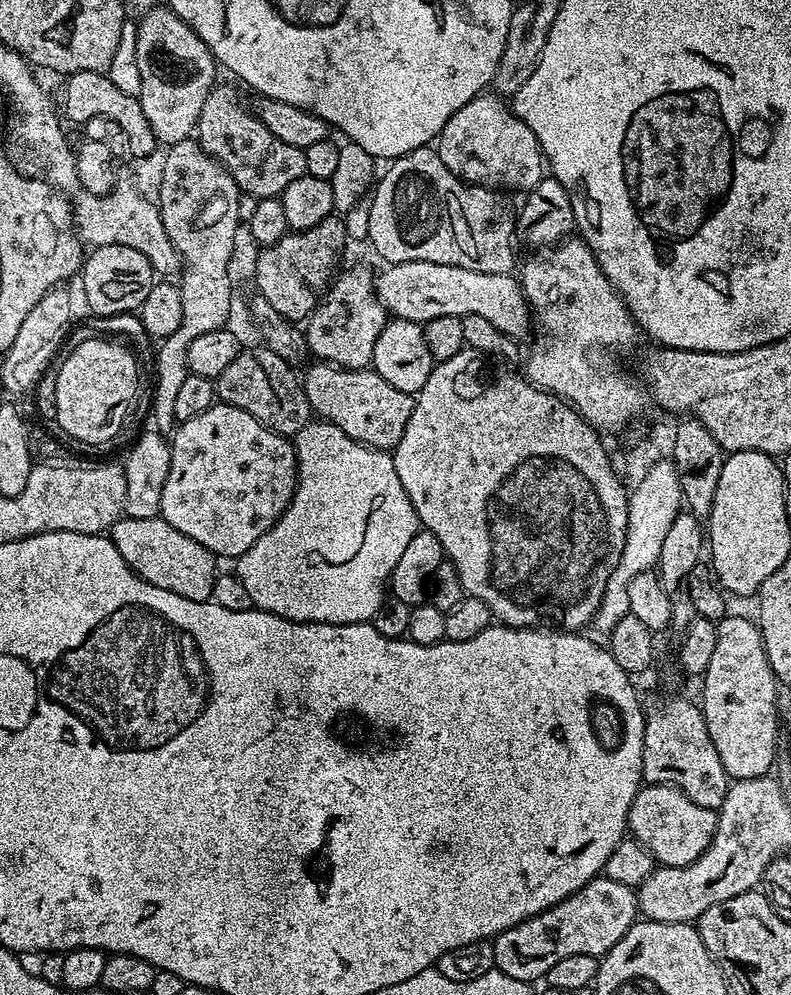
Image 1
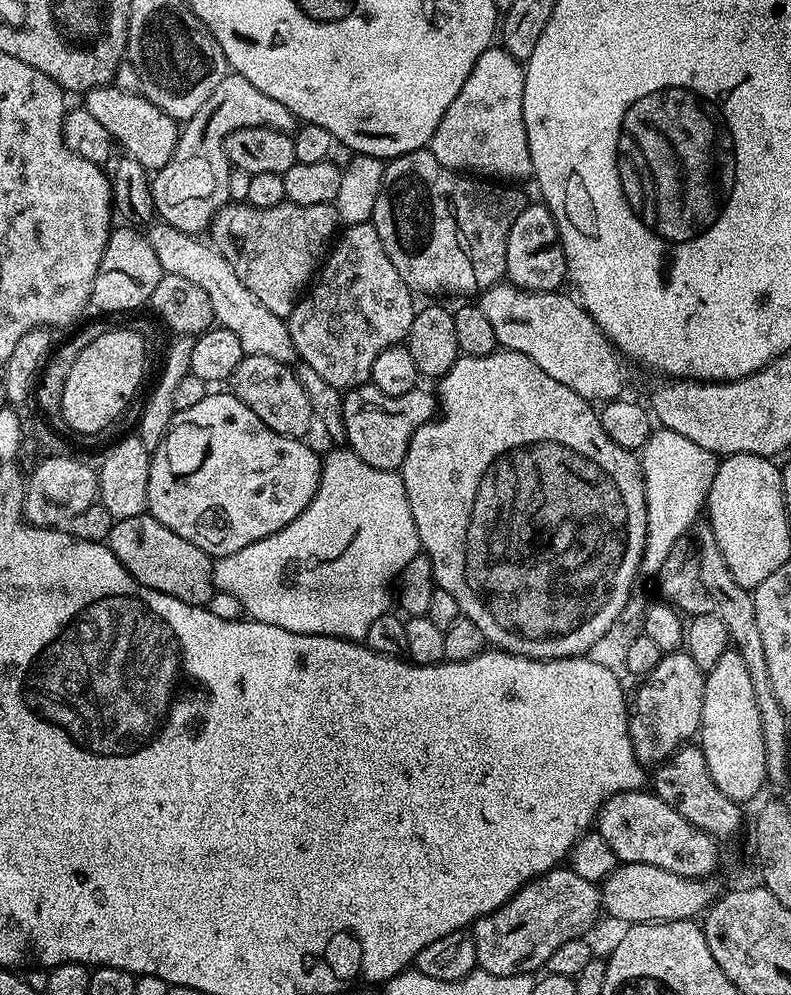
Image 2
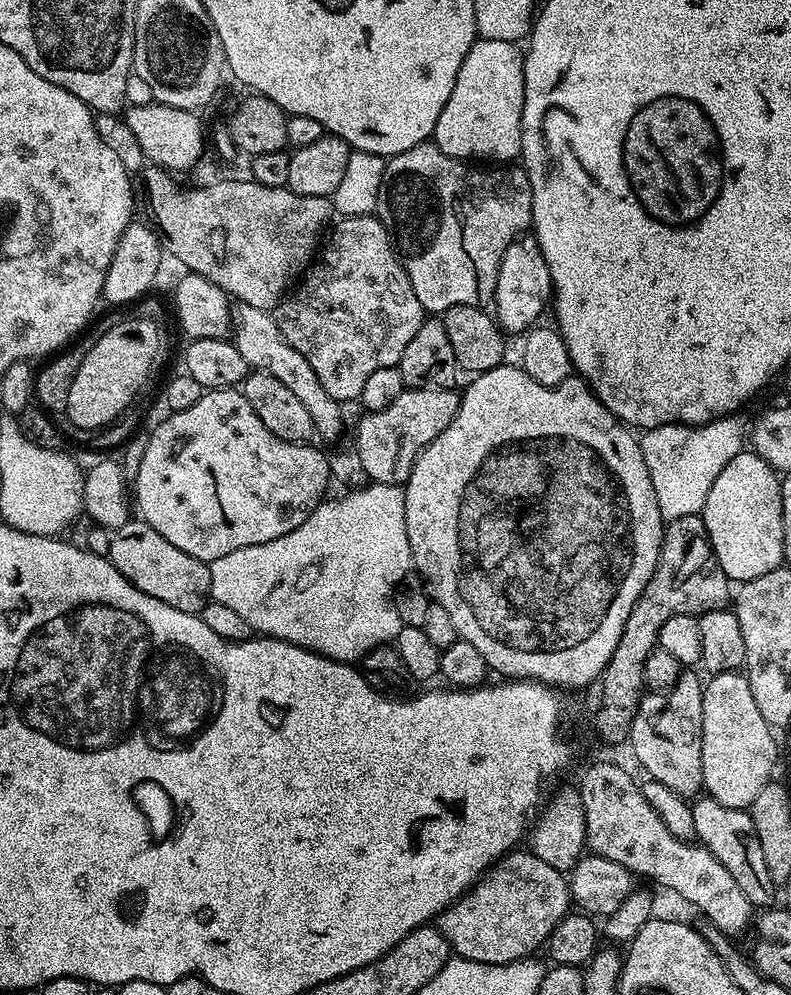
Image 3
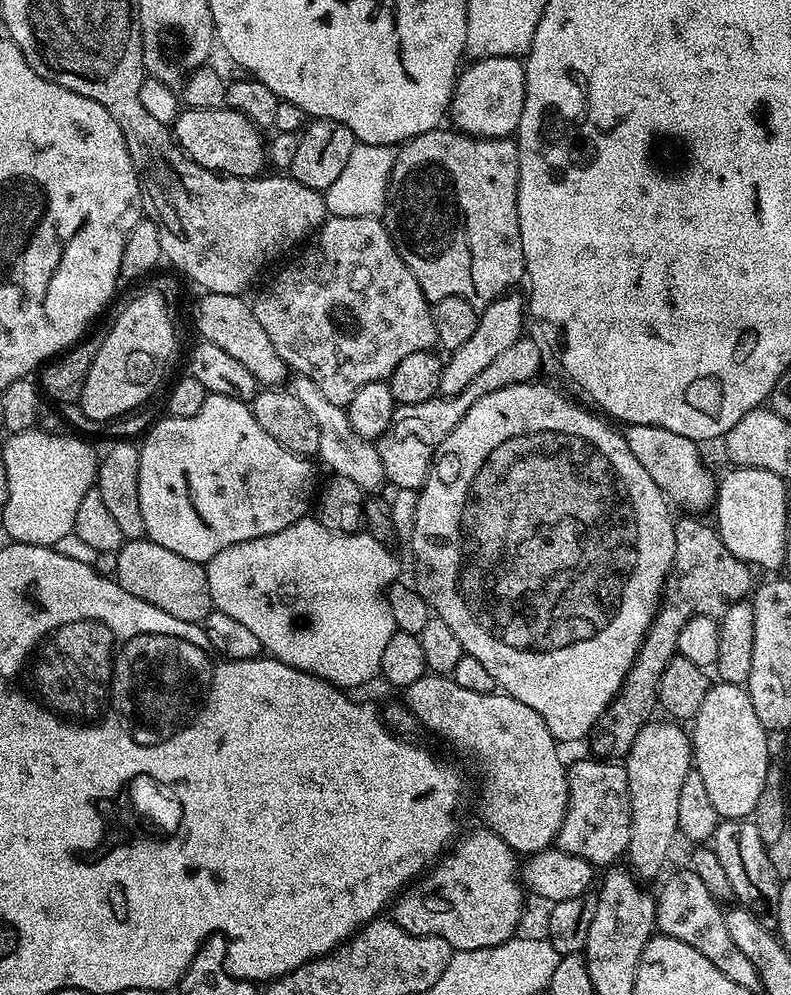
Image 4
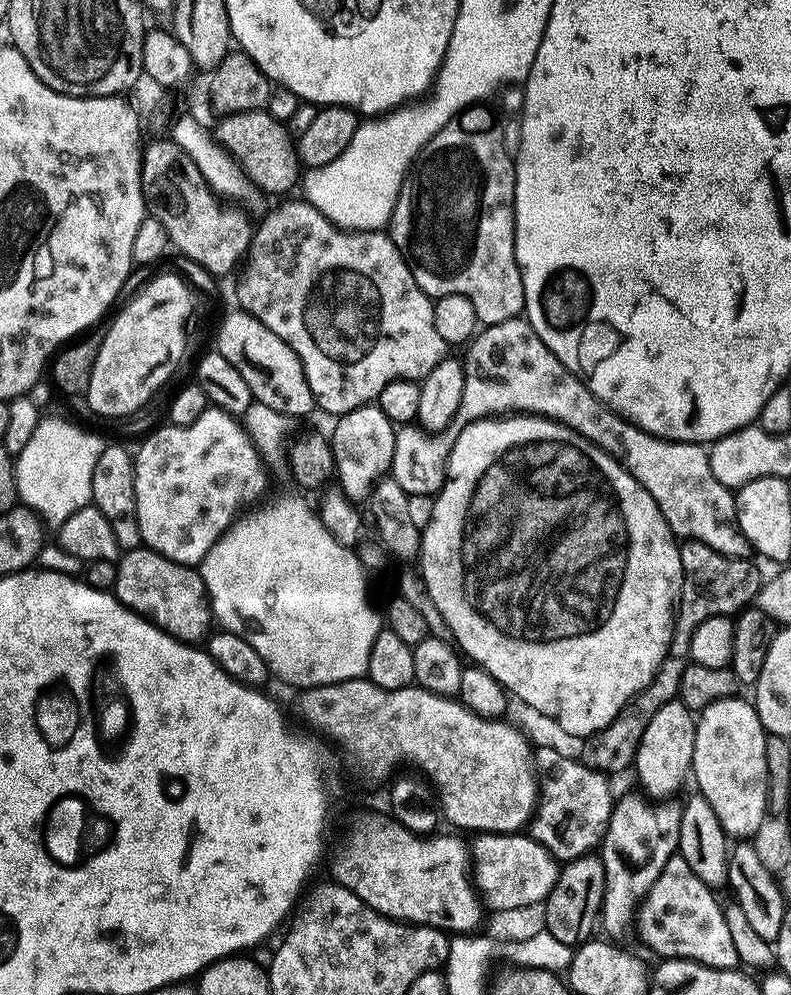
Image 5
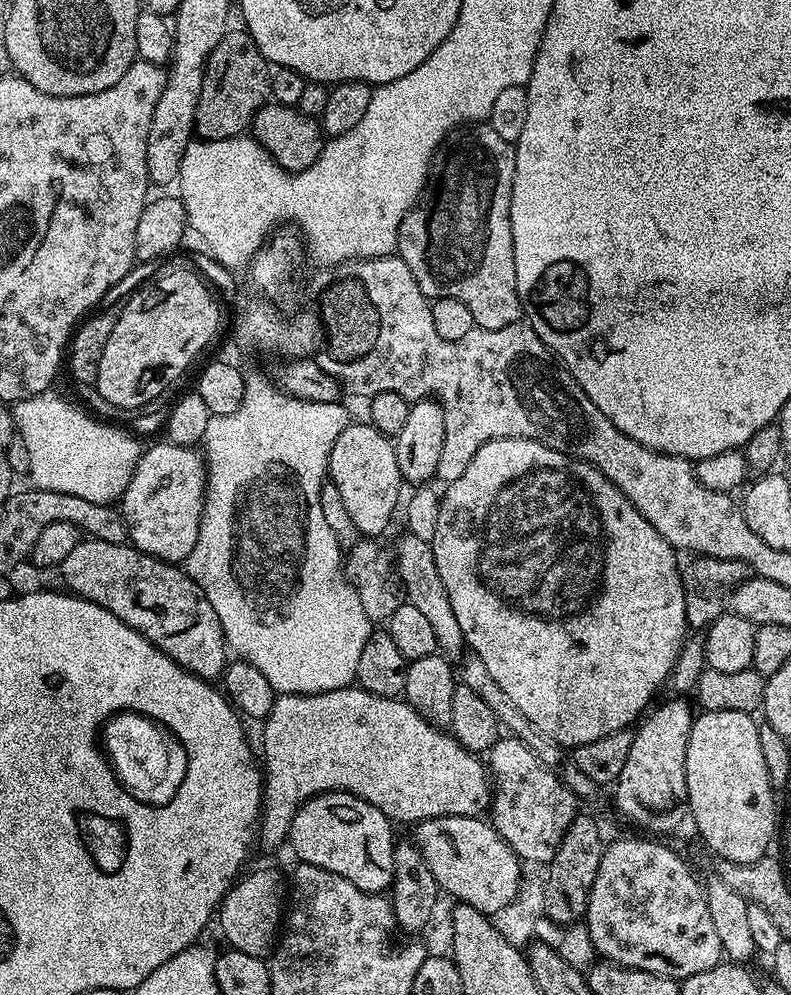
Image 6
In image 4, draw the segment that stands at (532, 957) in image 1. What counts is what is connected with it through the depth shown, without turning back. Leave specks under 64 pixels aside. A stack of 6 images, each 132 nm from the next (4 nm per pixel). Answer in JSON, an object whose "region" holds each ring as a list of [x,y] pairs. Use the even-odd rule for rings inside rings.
{"region":[[[483,826],[477,828],[477,832],[472,832],[469,836],[461,835],[423,876],[413,880],[396,897],[390,908],[390,916],[398,926],[402,926],[402,930],[415,936],[437,936],[458,952],[498,946],[517,935],[516,927],[524,916],[524,896],[526,897],[518,854],[510,846],[506,846],[506,842],[502,842],[498,834]]]}

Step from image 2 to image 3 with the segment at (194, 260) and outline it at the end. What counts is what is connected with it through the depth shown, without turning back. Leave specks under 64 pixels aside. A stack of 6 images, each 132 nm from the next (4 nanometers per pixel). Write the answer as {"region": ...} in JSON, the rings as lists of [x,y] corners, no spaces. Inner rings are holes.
{"region":[[[237,303],[232,312],[233,327],[231,330],[232,341],[242,358],[245,358],[248,366],[255,371],[270,373],[285,387],[301,400],[302,406],[310,414],[310,418],[316,427],[315,435],[324,440],[332,440],[344,428],[344,412],[341,401],[333,400],[330,394],[326,394],[318,374],[310,367],[304,355],[299,354],[284,338],[278,330],[275,317],[254,306],[246,306]]]}

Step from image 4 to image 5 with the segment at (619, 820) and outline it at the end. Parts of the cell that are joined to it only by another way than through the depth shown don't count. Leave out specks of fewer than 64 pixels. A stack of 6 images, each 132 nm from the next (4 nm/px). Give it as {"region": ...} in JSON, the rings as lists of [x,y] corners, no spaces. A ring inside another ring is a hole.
{"region":[[[544,744],[534,752],[534,763],[548,777],[538,784],[536,810],[530,821],[530,835],[558,862],[567,862],[599,849],[608,829],[614,803],[609,777],[587,768],[579,759],[571,760],[556,748]]]}

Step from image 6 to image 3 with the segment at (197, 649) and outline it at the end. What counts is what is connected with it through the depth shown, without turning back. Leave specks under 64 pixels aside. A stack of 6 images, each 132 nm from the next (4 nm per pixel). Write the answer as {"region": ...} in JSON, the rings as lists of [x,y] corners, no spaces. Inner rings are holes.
{"region":[[[130,518],[111,536],[112,541],[106,549],[109,562],[115,566],[118,574],[122,574],[122,578],[138,586],[142,594],[150,594],[150,598],[158,598],[158,602],[166,602],[166,606],[174,606],[174,610],[193,614],[198,614],[209,603],[212,587],[208,564],[166,542],[166,538],[162,538],[154,526],[139,518]]]}

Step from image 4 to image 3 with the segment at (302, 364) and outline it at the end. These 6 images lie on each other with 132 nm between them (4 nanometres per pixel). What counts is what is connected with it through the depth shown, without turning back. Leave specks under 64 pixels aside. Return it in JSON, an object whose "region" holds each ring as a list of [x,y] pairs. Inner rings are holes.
{"region":[[[375,214],[346,216],[339,222],[341,224],[336,229],[333,227],[327,233],[318,255],[308,265],[302,279],[274,309],[274,317],[282,338],[310,362],[326,394],[330,394],[333,400],[347,402],[359,397],[362,385],[374,370],[399,365],[402,350],[406,350],[410,338],[418,334],[426,313],[418,302],[418,294],[414,294],[414,286],[410,286],[406,270],[400,265],[389,229],[383,222]]]}

